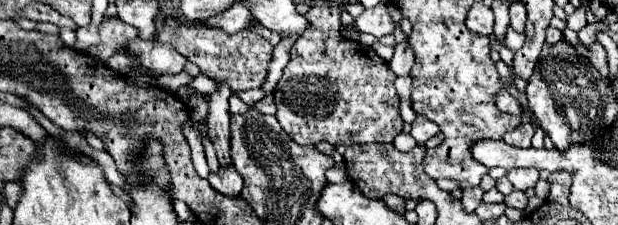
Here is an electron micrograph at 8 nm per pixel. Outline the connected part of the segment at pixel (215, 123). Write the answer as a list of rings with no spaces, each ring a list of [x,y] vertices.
[[[216,83],[216,93],[210,95],[208,107],[210,115],[206,119],[210,139],[214,143],[220,167],[230,167],[230,113],[228,113],[228,97],[232,95],[232,89],[226,83]]]

